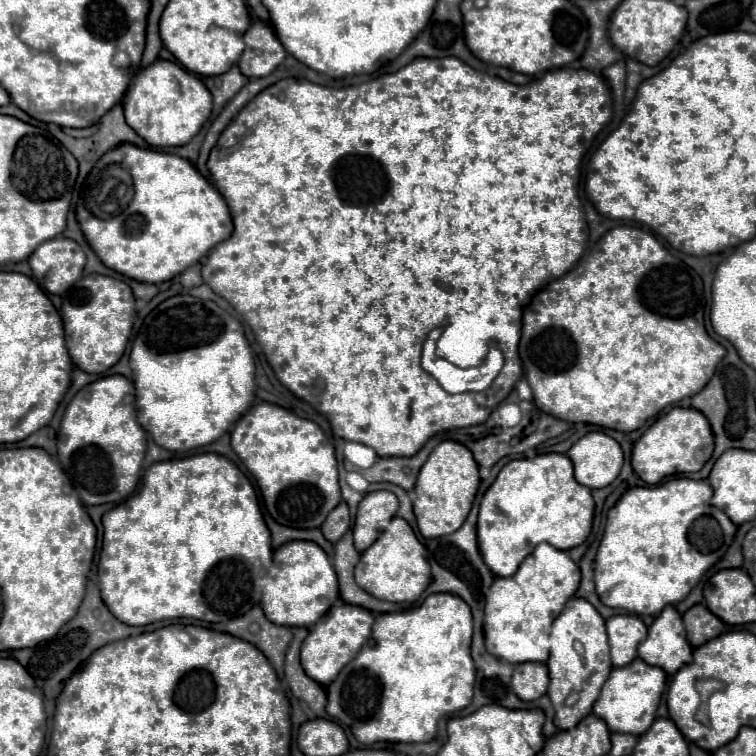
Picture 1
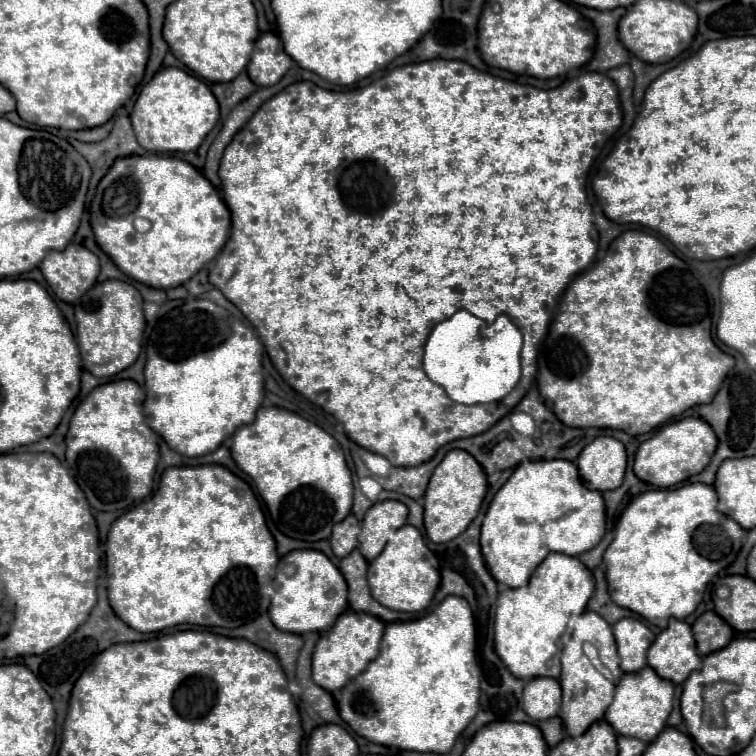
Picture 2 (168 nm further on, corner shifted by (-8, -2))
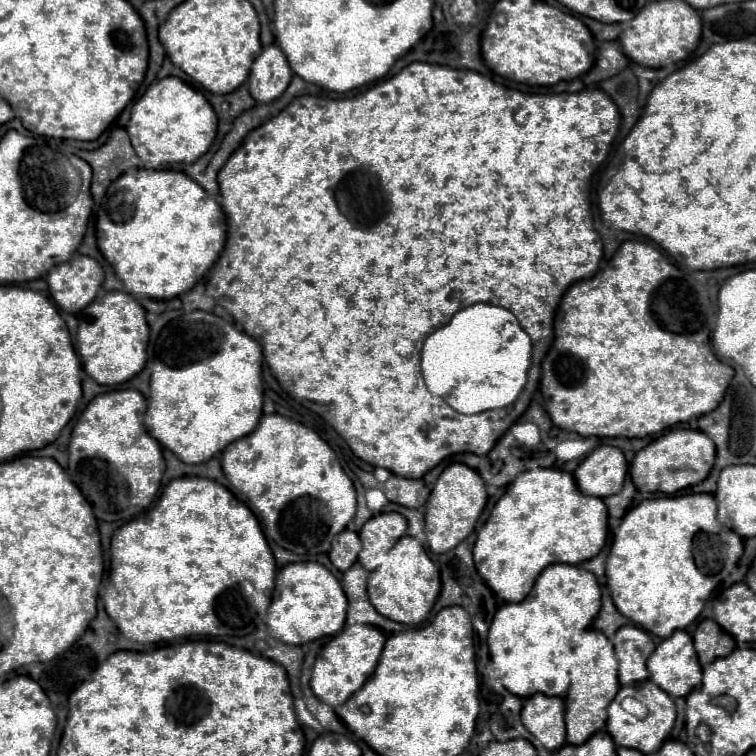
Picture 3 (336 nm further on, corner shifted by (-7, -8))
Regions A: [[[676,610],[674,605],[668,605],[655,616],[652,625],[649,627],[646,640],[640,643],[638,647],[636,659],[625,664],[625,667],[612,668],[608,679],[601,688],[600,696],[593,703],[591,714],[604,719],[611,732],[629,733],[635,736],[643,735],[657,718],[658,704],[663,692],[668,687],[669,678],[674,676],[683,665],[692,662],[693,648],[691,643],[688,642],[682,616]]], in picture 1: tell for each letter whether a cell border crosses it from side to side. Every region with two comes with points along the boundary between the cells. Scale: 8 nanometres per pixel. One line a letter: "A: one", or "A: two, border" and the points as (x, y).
A: two, border (637, 656), (649, 664), (658, 666), (669, 677)

